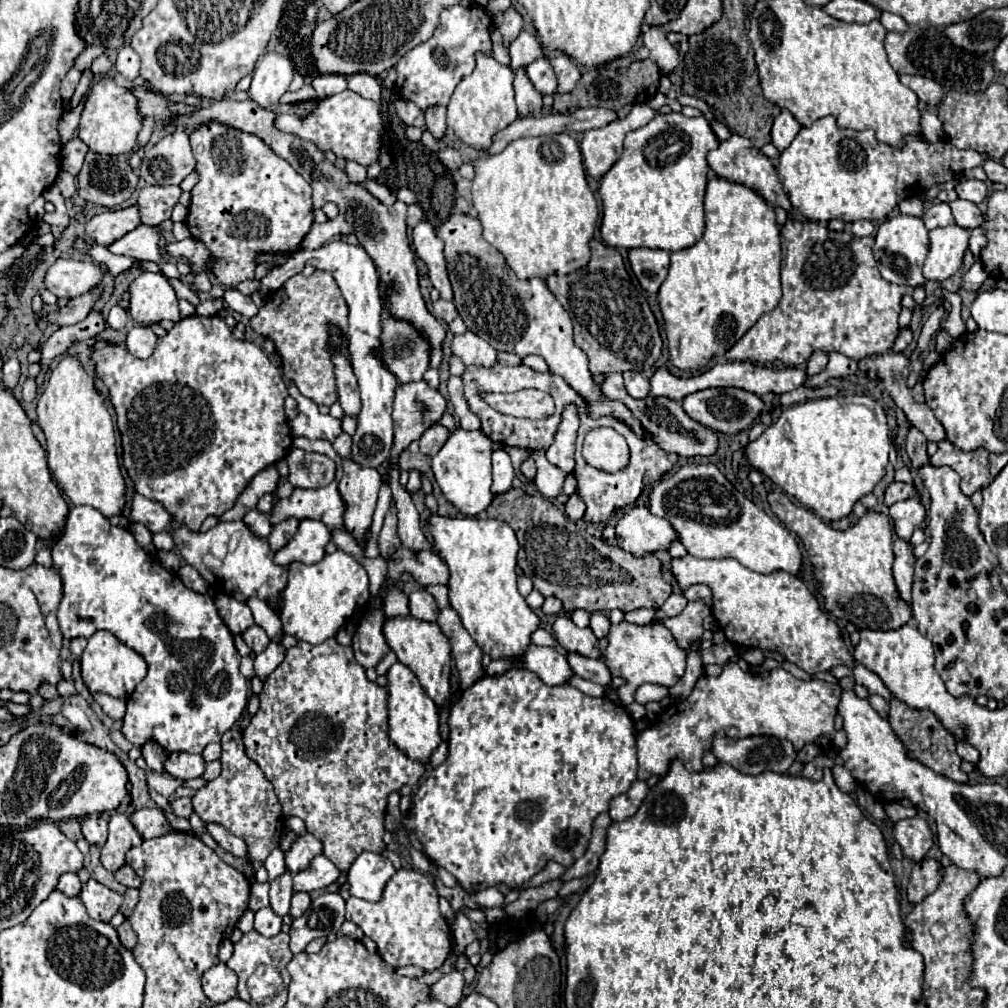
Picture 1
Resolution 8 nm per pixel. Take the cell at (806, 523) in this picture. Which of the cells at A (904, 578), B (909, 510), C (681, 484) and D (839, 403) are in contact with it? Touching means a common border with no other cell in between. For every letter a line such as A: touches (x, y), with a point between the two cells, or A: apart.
A: touches (893, 575)
B: touches (892, 523)
C: touches (784, 524)
D: touches (802, 505)

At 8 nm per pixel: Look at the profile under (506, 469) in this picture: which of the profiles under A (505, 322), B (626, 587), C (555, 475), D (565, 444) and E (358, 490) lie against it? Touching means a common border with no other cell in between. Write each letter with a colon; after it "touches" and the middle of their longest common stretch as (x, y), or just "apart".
A: apart
B: touches (505, 491)
C: apart
D: apart
E: apart

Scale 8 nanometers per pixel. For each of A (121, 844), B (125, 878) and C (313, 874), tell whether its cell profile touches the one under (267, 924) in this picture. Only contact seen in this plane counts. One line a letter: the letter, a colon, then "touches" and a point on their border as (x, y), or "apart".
A: apart
B: apart
C: apart

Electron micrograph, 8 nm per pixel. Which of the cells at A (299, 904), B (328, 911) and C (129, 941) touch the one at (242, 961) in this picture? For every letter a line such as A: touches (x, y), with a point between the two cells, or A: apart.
A: apart
B: touches (288, 944)
C: apart

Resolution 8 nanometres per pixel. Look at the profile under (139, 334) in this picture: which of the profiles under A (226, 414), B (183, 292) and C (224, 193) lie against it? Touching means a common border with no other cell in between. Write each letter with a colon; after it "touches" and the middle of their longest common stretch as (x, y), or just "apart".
A: touches (139, 357)
B: apart
C: apart

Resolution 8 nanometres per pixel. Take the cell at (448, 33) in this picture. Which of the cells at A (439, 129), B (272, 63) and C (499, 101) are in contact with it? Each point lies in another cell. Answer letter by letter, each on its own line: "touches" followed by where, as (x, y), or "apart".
A: touches (435, 106)
B: apart
C: touches (468, 74)

